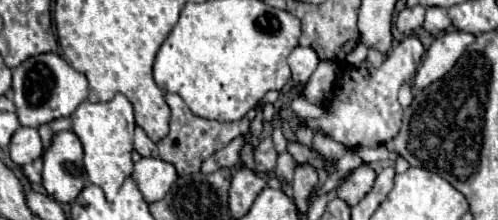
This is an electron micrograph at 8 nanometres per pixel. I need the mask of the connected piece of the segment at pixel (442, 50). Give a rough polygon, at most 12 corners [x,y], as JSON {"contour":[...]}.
{"contour":[[448,29],[436,37],[416,71],[424,89],[444,77],[472,41]]}

